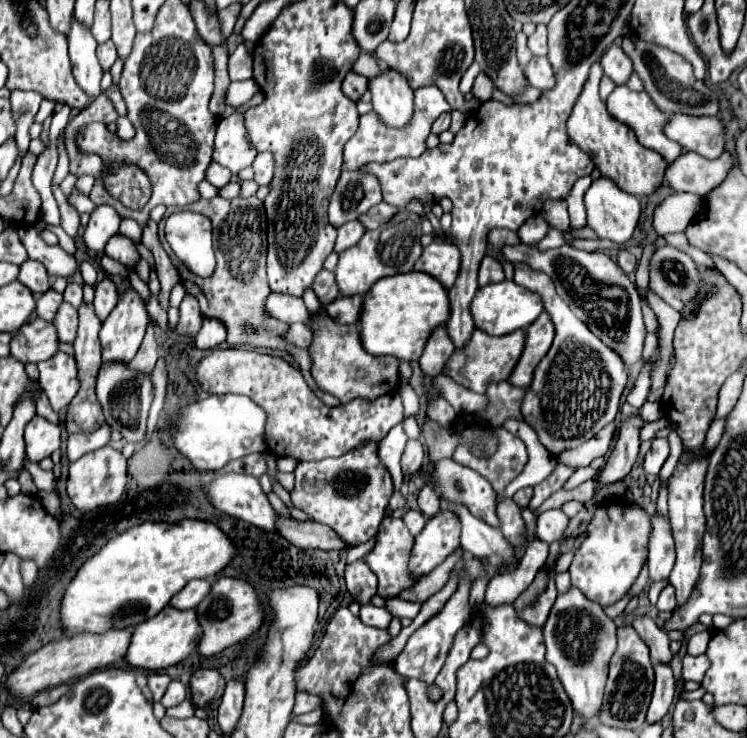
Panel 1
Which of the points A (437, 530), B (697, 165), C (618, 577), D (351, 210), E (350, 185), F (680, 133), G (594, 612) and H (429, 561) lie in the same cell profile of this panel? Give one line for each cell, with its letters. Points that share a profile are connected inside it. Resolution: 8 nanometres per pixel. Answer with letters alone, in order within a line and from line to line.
A H
B
C
D E
F
G

